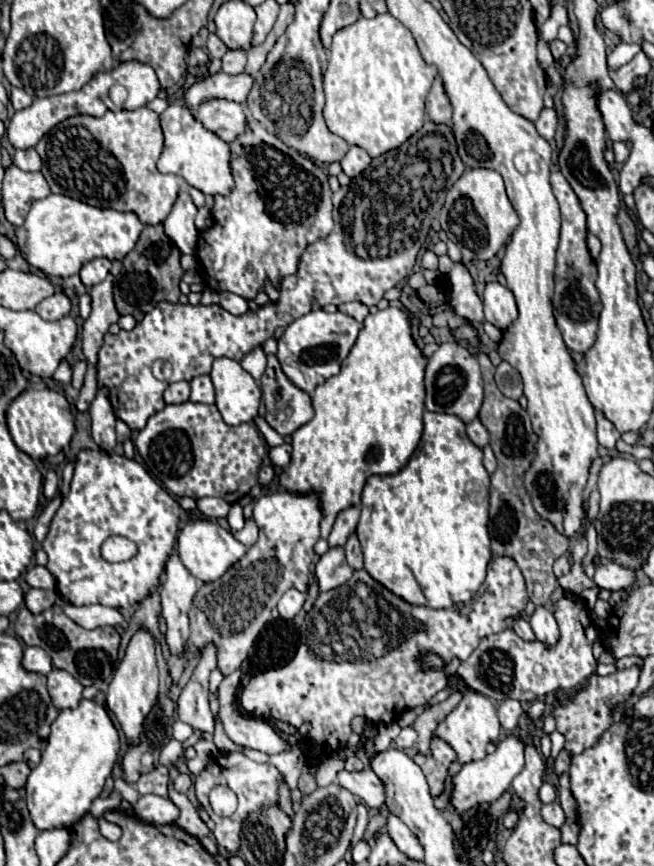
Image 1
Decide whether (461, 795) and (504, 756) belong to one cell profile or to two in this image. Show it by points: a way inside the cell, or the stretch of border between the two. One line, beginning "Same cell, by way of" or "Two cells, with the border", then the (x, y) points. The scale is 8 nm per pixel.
Same cell, by way of (473, 787)

